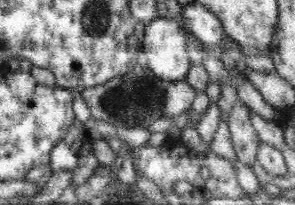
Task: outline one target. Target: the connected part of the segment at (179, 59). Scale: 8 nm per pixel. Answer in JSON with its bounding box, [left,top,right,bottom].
[140,17,191,81]

